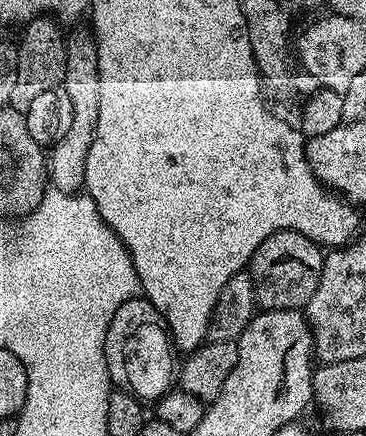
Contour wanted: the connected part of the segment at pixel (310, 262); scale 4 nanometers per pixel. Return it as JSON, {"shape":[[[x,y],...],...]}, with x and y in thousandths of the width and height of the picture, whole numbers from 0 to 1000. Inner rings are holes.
{"shape":[[[795,525],[754,530],[754,539],[732,539],[721,557],[683,596],[678,624],[694,644],[694,681],[719,711],[811,709],[833,711],[836,697],[863,677],[863,658],[874,649],[883,573],[852,548],[820,539]]]}

